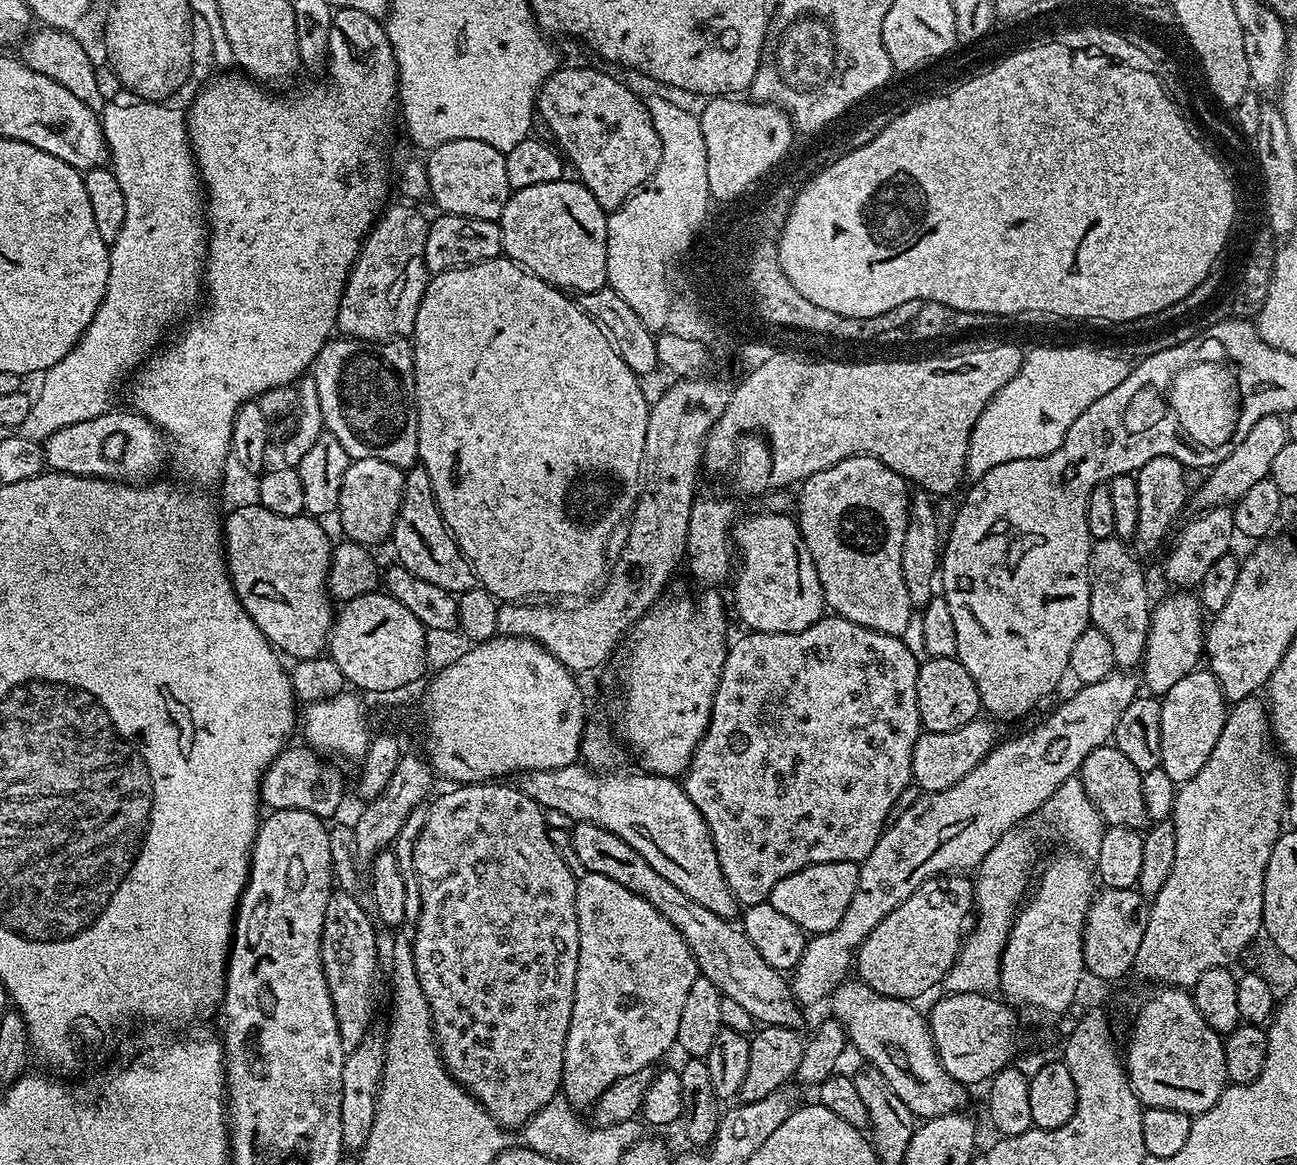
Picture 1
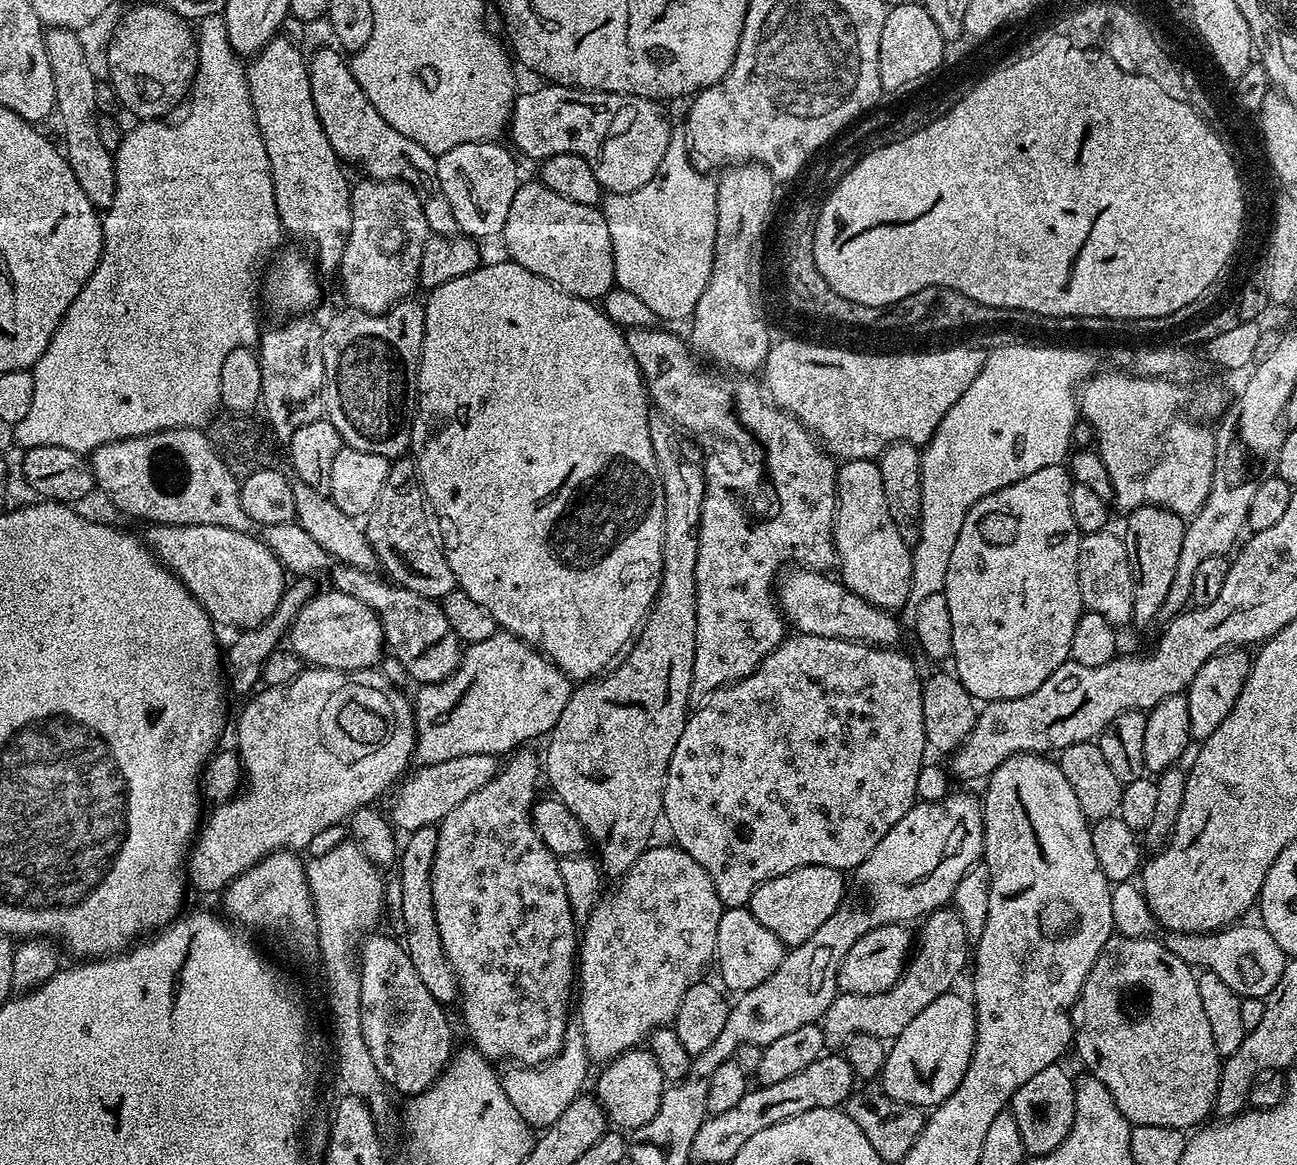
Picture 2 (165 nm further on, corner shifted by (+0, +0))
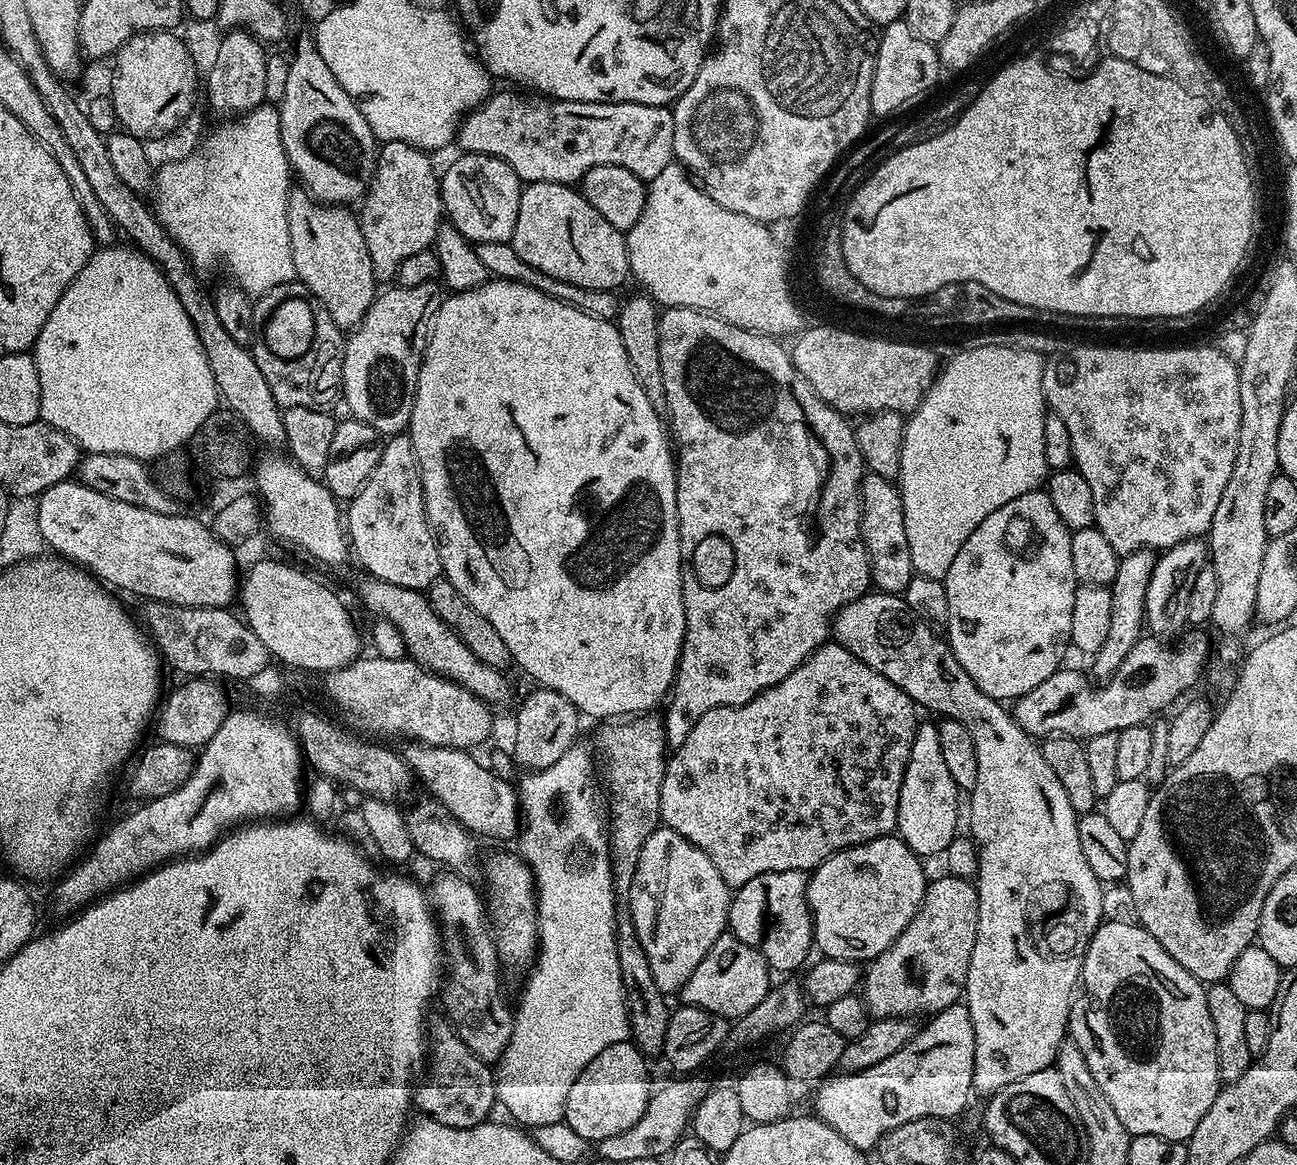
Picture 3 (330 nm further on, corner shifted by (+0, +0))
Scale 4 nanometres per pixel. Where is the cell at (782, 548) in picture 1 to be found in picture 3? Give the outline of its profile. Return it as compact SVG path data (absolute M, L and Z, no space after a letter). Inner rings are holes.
M869 590L859 596L857 600L850 601L836 614L834 640L846 650L850 650L850 654L854 654L862 662L866 662L866 666L878 670L878 674L882 674L882 678L890 678L890 682L894 682L894 686L898 686L905 692L912 699L913 704L921 709L929 708L930 711L937 712L937 717L962 722L962 726L966 726L966 730L970 730L970 738L974 738L974 746L978 754L978 782L974 782L974 786L970 790L972 801L969 804L967 801L966 804L966 820L968 816L968 824L972 827L970 835L976 842L976 851L980 854L980 869L976 871L974 877L978 894L978 934L974 938L974 950L970 954L970 966L966 974L962 1000L970 1010L970 1022L974 1022L972 1086L977 1093L981 1092L984 1098L991 1098L998 1090L1010 1086L1010 1082L1018 1082L1018 1078L1026 1078L1026 1074L1038 1074L1038 1070L1053 1067L1056 1049L1064 1043L1066 1033L1070 1028L1068 1011L1072 1008L1072 991L1075 988L1077 991L1078 985L1081 983L1080 971L1084 965L1084 949L1087 948L1088 941L1092 939L1097 928L1105 919L1105 885L1086 863L1086 857L1082 854L1082 842L1078 842L1078 814L1074 810L1074 806L1070 806L1070 798L1066 798L1066 790L1062 790L1062 782L1058 782L1058 774L1054 774L1054 770L1050 770L1049 764L1046 763L1046 758L1042 758L1040 744L1033 737L1028 736L1026 730L1022 730L1015 715L1009 709L1007 712L1004 709L1007 707L1001 701L990 698L986 694L982 694L982 690L978 690L974 678L970 678L970 674L966 674L966 670L962 670L958 658L954 658L952 647L949 646L947 639L932 632L930 626L926 626L926 622L922 622L922 618L918 618L914 614L914 610L910 610L910 606L904 601L903 595Z

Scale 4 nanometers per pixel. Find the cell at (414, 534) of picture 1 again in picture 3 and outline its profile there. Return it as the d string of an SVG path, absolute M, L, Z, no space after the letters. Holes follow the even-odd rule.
M397 434L387 437L382 458L378 466L374 466L374 474L370 474L366 486L362 486L362 490L347 505L346 535L354 560L357 560L364 567L363 571L375 580L390 582L403 588L427 590L434 581L441 579L440 547L436 545L436 537L424 509L422 478L411 435Z

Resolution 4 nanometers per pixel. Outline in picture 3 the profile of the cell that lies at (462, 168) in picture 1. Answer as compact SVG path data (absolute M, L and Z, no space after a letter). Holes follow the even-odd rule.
M465 151L440 176L440 197L447 219L473 245L508 242L518 222L522 181L504 160L481 152Z

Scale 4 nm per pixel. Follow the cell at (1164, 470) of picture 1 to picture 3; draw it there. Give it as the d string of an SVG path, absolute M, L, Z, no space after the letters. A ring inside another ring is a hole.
M1143 548L1120 557L1118 574L1114 574L1110 585L1110 627L1102 641L1102 647L1091 657L1092 672L1097 676L1097 681L1103 682L1113 676L1118 666L1122 666L1122 658L1126 658L1126 654L1130 654L1130 650L1134 650L1134 646L1142 639L1146 628L1146 586L1150 586L1150 574L1154 574L1157 559L1157 553L1151 548Z

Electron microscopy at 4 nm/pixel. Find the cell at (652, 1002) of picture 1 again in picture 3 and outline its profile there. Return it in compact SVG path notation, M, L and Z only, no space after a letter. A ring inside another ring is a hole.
M661 826L654 834L650 834L650 838L646 838L646 846L642 846L642 854L636 863L632 891L626 897L626 904L632 913L636 936L646 950L654 982L658 982L665 994L679 993L690 974L694 974L698 962L706 958L710 946L714 946L714 942L725 935L732 898L733 893L728 884L722 874L718 874L718 866L714 866L714 862L710 862L710 858L706 858L698 846L682 838L682 834Z

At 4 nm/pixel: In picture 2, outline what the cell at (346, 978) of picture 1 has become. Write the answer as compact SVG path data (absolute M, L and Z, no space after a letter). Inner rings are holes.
M365 935L358 948L362 1036L388 1088L404 1092L405 1097L416 1096L438 1079L452 1059L452 1024L444 1013L445 1005L437 1002L418 978L403 943L376 935Z

